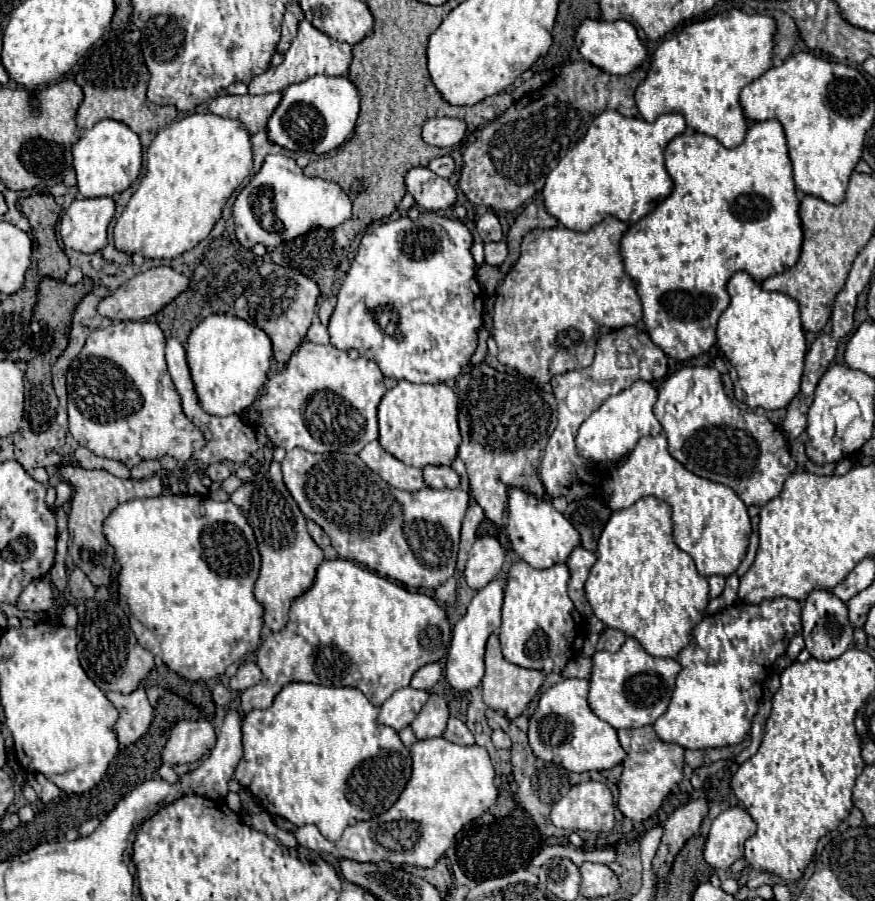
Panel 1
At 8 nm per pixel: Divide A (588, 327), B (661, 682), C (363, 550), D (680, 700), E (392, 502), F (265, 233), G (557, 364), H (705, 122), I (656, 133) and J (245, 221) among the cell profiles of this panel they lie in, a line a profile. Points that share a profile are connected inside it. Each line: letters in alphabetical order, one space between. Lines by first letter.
A G
B
C E
D
F J
H
I

